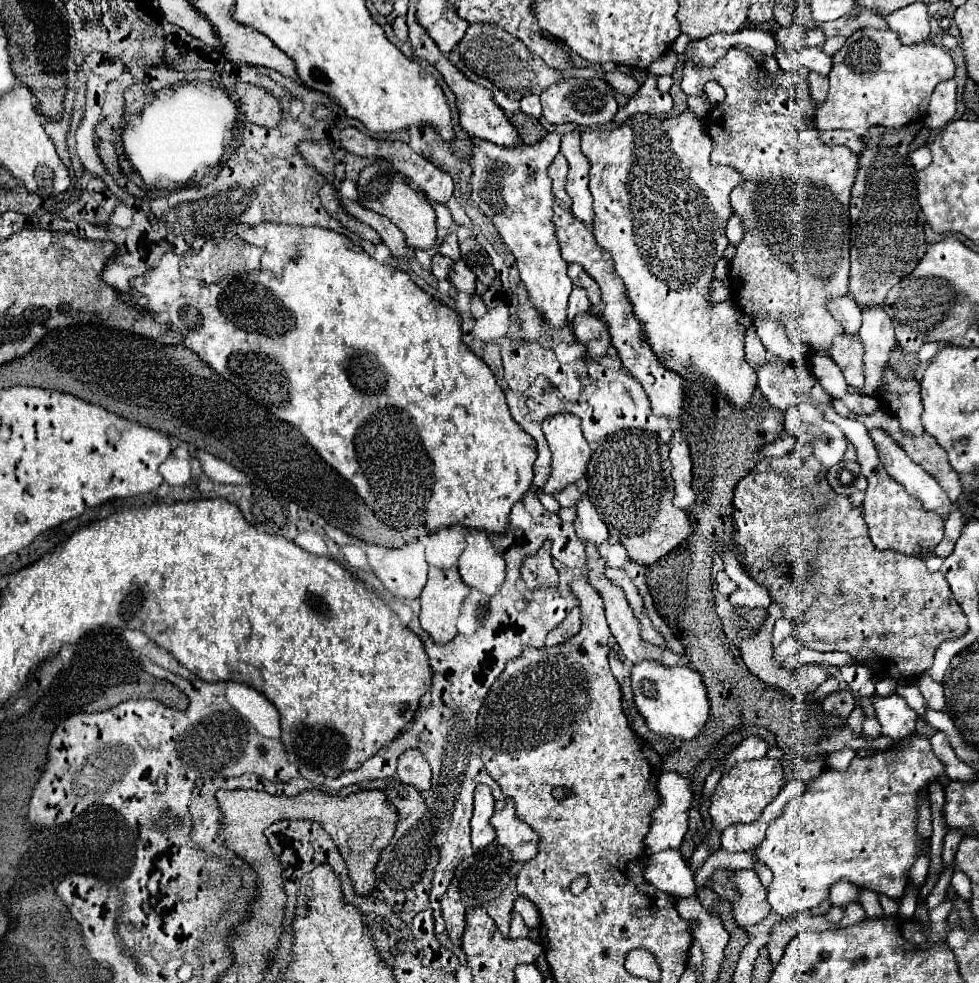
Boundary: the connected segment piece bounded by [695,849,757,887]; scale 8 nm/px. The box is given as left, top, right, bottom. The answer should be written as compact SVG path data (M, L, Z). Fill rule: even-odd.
M725 849L715 851L695 873L697 887L705 885L705 881L717 871L717 869L751 869L757 861L749 853L729 853Z

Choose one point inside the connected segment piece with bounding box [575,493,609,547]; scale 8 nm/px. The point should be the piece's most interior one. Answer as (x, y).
(589, 527)

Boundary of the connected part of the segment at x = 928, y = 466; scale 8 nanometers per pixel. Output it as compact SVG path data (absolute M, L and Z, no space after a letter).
M899 433L893 439L895 443L899 443L899 447L903 447L903 451L907 451L907 455L915 463L919 463L927 473L931 473L937 483L947 491L951 501L957 503L961 495L961 483L955 469L949 465L947 453L937 445L937 441L927 433L923 433L921 437L907 437Z

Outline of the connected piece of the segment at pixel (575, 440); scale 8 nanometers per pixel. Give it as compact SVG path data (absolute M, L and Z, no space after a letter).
M557 415L557 417L547 417L543 421L543 433L547 437L549 449L553 453L553 461L551 461L551 477L543 487L543 493L555 495L559 491L563 491L563 487L575 483L577 479L581 479L587 471L587 463L591 459L591 447L587 443L587 439L583 437L581 431L581 421L575 415Z

